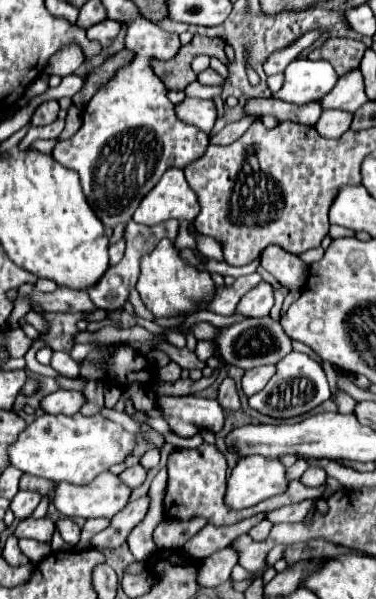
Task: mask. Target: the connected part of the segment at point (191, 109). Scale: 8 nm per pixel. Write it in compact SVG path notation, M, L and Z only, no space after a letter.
M185 98L181 104L175 106L175 114L181 122L193 124L207 134L211 132L217 118L213 100L199 100L199 98Z

